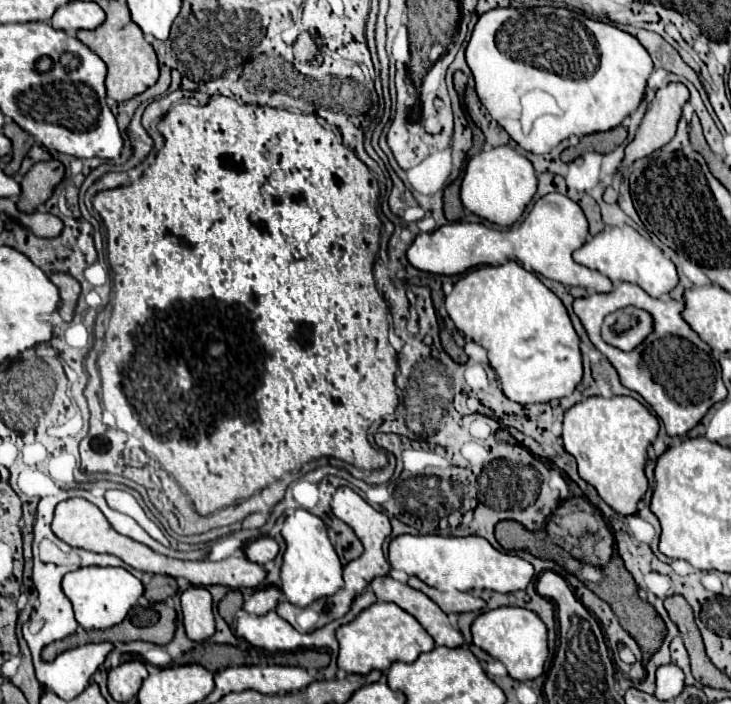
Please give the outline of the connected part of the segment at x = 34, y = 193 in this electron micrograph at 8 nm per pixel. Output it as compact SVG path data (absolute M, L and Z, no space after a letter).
M51 159L33 165L33 169L21 181L23 193L17 201L19 211L33 213L39 205L43 205L51 197L53 189L59 185L63 175L65 175L65 165L61 161Z

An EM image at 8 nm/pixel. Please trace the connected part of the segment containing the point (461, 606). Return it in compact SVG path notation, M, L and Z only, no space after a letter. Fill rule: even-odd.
M409 577L409 587L425 593L431 601L435 601L445 613L467 613L467 611L479 611L485 609L485 601L479 597L473 597L469 593L441 593L437 589L431 589L417 577Z

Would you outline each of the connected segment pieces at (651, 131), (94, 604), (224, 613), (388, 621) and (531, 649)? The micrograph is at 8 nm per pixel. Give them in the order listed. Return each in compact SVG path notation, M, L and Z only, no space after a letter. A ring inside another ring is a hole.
M669 83L667 87L659 89L641 121L635 139L625 149L623 163L629 165L667 145L675 137L681 109L687 101L689 89L683 83Z
M81 567L63 577L63 591L73 603L75 619L83 629L109 629L137 605L143 583L123 567Z
M229 591L221 601L219 601L219 615L233 627L235 623L235 613L243 609L243 595L241 591Z
M377 601L375 605L371 605L371 609L365 609L355 621L339 627L337 641L341 647L337 657L339 669L359 675L367 675L373 669L385 673L395 661L413 663L421 653L435 647L433 637L421 627L421 623L413 615L409 615L395 603L383 601Z
M499 607L479 615L473 621L471 631L473 631L473 643L483 651L487 651L491 657L499 659L507 667L513 679L529 681L537 679L543 673L543 665L549 655L547 627L533 611L521 607Z

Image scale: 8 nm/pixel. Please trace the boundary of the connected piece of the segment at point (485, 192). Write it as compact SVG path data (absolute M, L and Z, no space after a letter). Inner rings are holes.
M493 147L493 149L483 149L479 155L475 155L463 175L463 185L461 185L461 201L465 209L471 213L497 223L497 225L513 225L517 219L523 215L525 207L533 199L537 191L537 177L531 161L515 151L513 147Z

